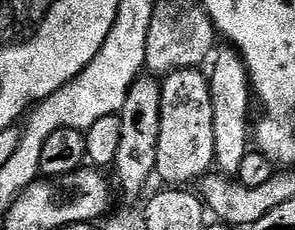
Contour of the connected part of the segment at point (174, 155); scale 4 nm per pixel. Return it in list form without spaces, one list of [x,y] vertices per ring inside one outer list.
[[[200,67],[179,69],[177,72],[170,72],[161,80],[161,109],[159,110],[159,150],[157,151],[156,175],[162,176],[169,186],[189,186],[189,183],[200,181],[206,173],[214,167],[215,156],[215,135],[214,135],[214,107],[211,102],[211,90],[209,89],[209,76]]]

